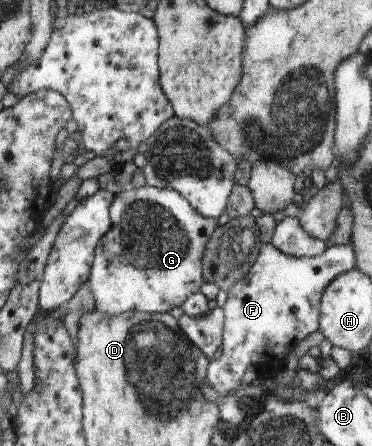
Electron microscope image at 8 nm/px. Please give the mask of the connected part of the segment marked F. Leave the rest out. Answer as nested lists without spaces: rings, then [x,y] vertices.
[[[271,242],[262,243],[250,272],[227,290],[228,298],[223,307],[226,320],[222,356],[210,362],[206,374],[212,392],[218,396],[232,393],[250,366],[258,366],[271,358],[284,360],[284,350],[288,356],[304,338],[316,332],[318,316],[321,316],[320,298],[325,289],[336,276],[356,267],[356,260],[352,243],[346,246],[329,244],[320,256],[314,258],[288,256],[274,248]]]

